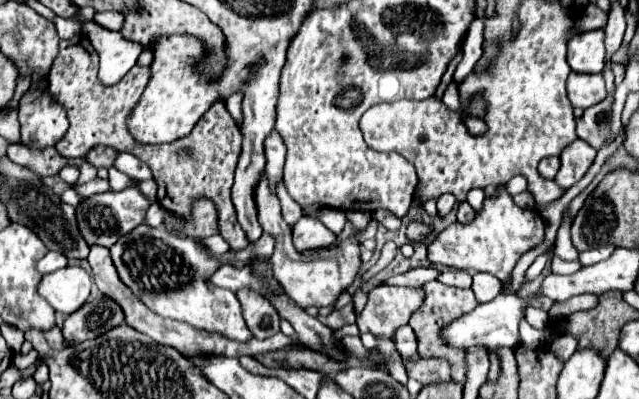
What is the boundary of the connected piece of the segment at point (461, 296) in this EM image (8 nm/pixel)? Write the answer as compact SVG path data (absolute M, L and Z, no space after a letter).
M429 281L425 285L425 303L421 305L419 311L415 311L411 315L409 327L415 331L417 337L417 347L419 347L419 355L421 357L443 357L451 363L451 377L459 383L467 381L467 351L465 349L449 349L445 345L445 341L441 341L441 329L445 325L449 325L449 321L455 321L457 317L471 313L479 303L475 299L475 293L471 289L457 289L457 287L447 287L443 283L437 281Z

